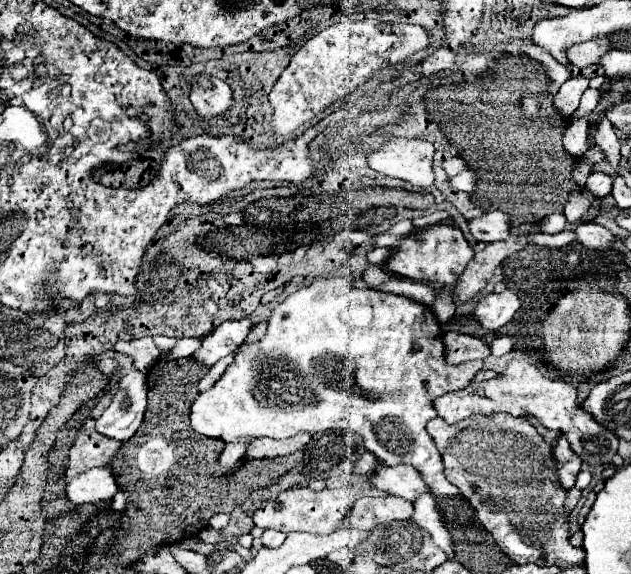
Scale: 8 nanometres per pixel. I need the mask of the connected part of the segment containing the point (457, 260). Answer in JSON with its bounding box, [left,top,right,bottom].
[384,224,474,284]

